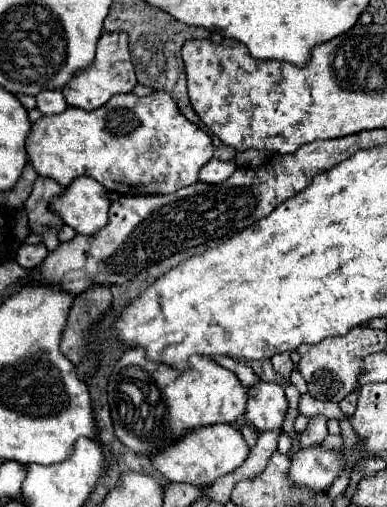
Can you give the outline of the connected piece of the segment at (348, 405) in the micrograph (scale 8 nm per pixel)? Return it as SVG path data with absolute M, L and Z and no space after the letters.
M351 392L349 396L345 396L341 402L339 402L339 408L345 416L351 416L355 412L355 406L357 406L357 392Z

